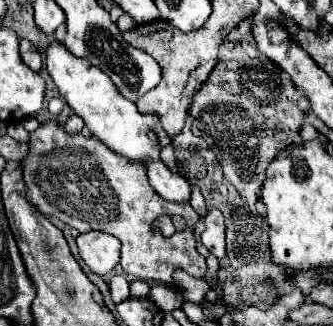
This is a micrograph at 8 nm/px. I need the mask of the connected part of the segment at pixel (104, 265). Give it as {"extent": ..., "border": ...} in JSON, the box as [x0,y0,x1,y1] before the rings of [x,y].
{"extent":[77,232,119,276],"border":[[[85,232],[77,236],[79,254],[85,264],[99,276],[109,274],[119,264],[119,240],[103,232]]]}

